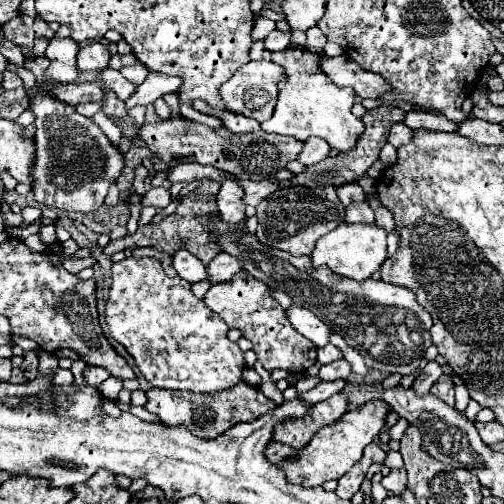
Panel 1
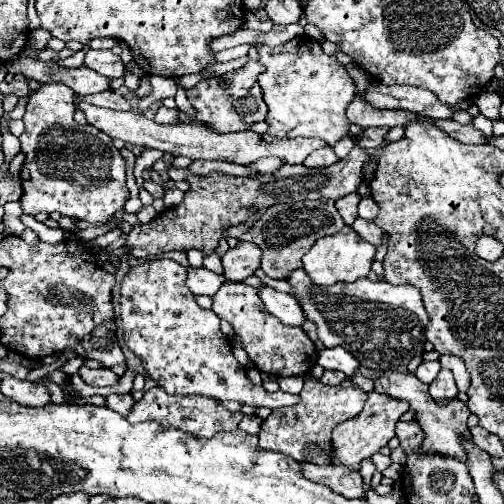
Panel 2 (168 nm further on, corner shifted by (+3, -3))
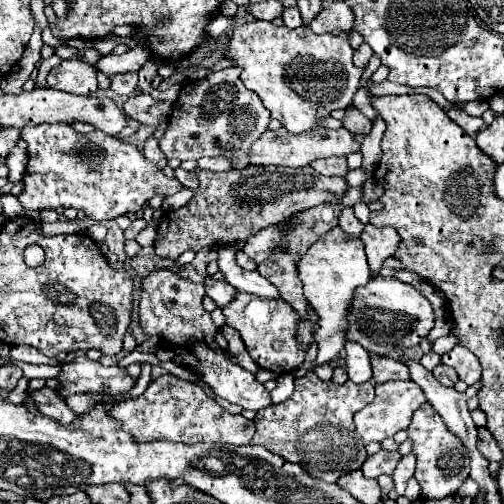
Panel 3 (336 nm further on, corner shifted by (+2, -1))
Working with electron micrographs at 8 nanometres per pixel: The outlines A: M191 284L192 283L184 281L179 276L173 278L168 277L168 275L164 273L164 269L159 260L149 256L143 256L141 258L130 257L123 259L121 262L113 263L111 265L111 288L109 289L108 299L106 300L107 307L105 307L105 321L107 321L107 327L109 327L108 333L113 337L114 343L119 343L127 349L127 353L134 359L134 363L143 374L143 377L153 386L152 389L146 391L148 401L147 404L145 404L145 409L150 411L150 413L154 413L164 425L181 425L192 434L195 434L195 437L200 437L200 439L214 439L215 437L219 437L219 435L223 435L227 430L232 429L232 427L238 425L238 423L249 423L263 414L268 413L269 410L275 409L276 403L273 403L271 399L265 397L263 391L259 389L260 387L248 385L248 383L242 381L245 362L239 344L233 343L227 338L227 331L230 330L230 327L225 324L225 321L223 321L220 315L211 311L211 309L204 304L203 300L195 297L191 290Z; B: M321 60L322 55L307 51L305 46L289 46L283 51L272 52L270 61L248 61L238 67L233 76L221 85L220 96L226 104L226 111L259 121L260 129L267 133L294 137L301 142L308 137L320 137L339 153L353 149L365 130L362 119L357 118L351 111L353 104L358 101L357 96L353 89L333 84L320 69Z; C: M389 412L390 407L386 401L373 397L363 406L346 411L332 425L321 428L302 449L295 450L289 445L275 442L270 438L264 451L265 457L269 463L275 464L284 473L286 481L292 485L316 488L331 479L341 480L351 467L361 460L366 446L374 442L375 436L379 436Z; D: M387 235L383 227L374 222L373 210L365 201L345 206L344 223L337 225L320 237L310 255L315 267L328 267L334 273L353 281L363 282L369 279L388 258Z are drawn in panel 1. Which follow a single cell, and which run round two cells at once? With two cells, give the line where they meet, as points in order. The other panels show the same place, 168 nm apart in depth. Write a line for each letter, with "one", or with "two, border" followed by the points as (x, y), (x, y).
A: two, border (241, 381), (221, 391), (208, 392), (195, 390), (178, 391), (169, 388), (153, 387)
B: two, border (271, 60), (282, 68), (285, 77), (277, 84), (274, 109), (260, 123)
C: two, border (296, 450), (293, 455), (273, 463)
D: two, border (344, 222), (359, 222), (373, 222)

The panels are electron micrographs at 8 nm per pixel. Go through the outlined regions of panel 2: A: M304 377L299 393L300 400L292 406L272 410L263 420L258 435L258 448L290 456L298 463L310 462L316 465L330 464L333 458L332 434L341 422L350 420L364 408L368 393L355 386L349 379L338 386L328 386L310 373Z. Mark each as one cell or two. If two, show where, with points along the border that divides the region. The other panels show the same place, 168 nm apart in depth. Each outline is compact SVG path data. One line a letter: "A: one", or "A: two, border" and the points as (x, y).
A: one

